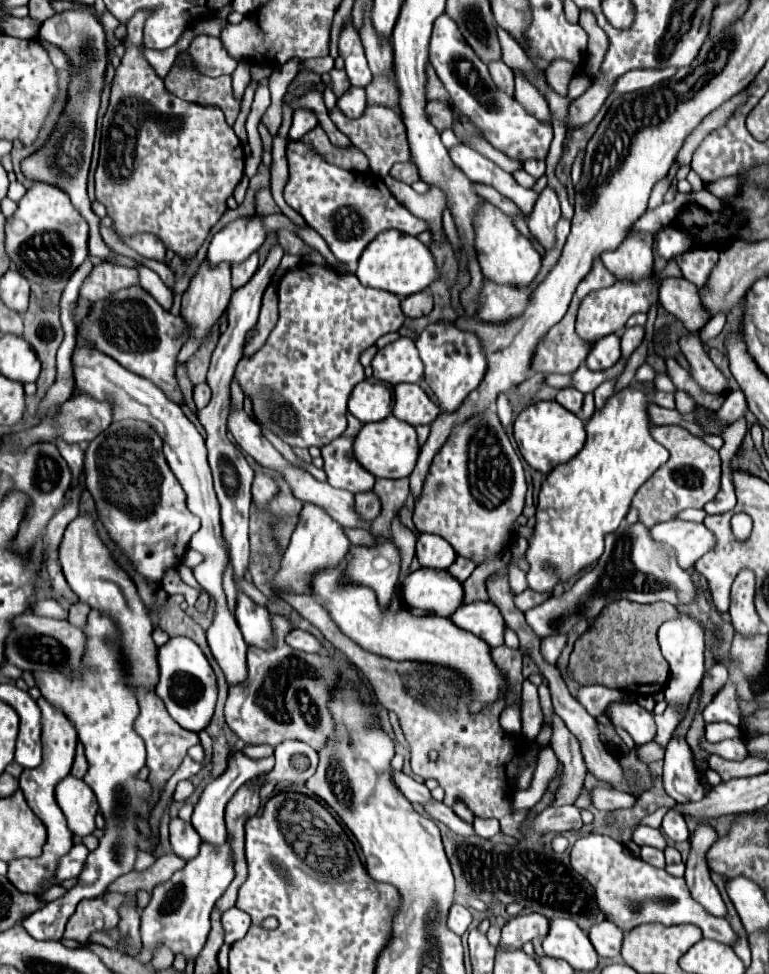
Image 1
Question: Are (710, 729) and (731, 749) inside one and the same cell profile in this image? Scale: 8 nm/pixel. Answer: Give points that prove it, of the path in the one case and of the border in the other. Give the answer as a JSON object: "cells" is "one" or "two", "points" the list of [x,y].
{"cells":"two","points":[[704,738],[708,740],[708,742],[710,742],[711,744],[718,744],[719,742],[728,739],[743,738]]}

